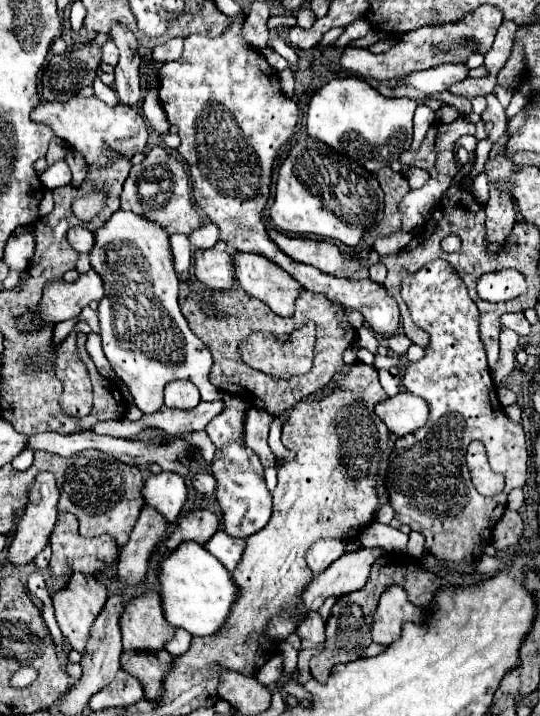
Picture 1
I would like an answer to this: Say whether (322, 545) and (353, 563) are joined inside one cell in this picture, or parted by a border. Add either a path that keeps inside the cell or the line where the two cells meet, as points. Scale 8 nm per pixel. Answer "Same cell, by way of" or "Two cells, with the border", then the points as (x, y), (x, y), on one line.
Two cells, with the border (312, 575), (321, 575), (321, 572), (325, 572), (325, 570), (327, 570), (327, 568), (333, 562), (336, 562), (344, 553), (346, 553)

